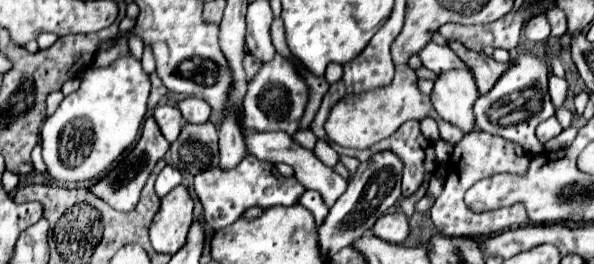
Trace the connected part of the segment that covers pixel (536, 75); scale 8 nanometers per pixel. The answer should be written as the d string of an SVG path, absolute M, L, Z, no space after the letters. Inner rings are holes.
M520 52L516 56L516 62L504 72L504 76L500 76L494 88L476 100L474 106L476 126L488 134L504 136L520 144L530 156L538 156L540 152L544 152L544 146L538 142L534 130L540 122L544 122L556 112L548 94L548 78L550 78L548 62L544 62L532 52Z

